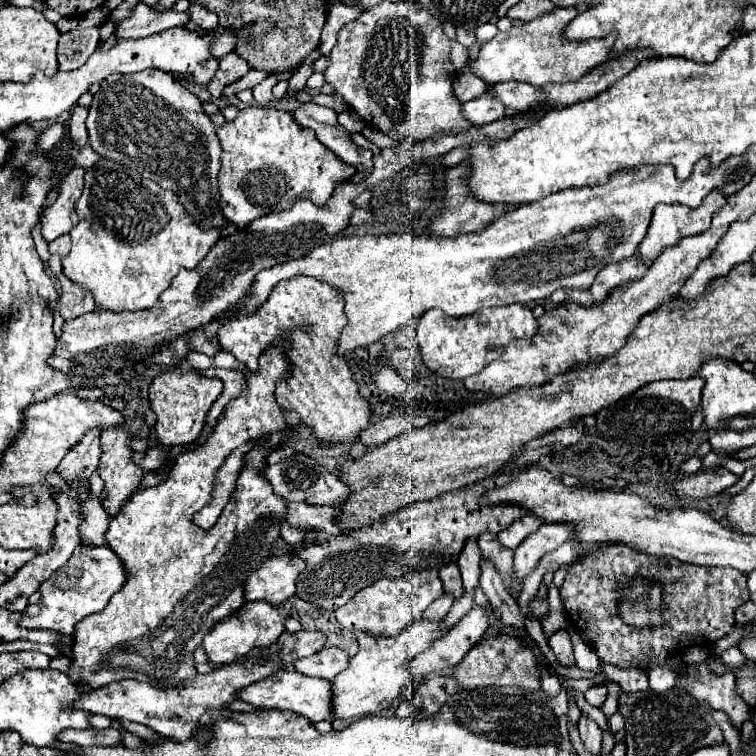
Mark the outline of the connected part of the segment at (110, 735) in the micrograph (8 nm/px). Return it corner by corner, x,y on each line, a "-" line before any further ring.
67,729
57,735
61,743
73,745
97,745
97,747
113,747
121,743
121,733
115,729

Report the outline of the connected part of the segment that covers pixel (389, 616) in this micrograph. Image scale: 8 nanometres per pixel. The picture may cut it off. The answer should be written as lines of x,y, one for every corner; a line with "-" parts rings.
437,569
411,571
395,579
379,579
369,587
359,589
343,607
335,609
335,617
345,629
369,631
373,635
383,635
383,637
397,635
401,633
401,629
405,629
405,625
419,619
421,613
427,609
427,605
439,599
441,595
443,595
443,585

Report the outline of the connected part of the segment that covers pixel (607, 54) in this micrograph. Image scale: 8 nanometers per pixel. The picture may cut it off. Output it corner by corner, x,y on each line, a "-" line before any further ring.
555,7
551,13
545,13
523,27
513,27
507,33
497,33
489,43
485,43
479,51
479,57
471,61
473,75
481,77
485,83
501,83
501,81
521,81
533,87
543,87
547,83
561,81
577,81
589,69
599,67
601,63
611,59
615,51
613,43
617,33
609,33
603,39
587,39
587,41
569,41
565,39
565,27
577,17
575,7

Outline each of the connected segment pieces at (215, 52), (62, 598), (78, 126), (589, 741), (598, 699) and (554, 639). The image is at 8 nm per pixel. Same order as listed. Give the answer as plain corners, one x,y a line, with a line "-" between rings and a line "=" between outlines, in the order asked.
222,34
218,36
212,47
211,47
211,54
214,58
220,59
224,55
230,53
237,43
237,38
232,34
=
81,543
73,551
67,565
57,569
57,573
53,573
53,577
49,577
49,581
41,585
40,604
28,605
22,612
19,625
27,629
49,629
64,635
73,635
75,625
87,615
101,611
109,603
111,595
123,587
125,579
127,575
121,561
107,545
95,547
=
75,107
71,117
69,117
69,135
73,139
73,147
81,149
87,143
87,127
85,127
85,119
87,119
89,109
87,107
=
581,715
581,719
579,719
577,725
579,725
579,733
581,733
583,745
585,745
593,755
599,755
599,751
601,751
601,735
603,735
601,727
599,727
595,721
587,719
585,715
=
599,683
599,685
593,685
591,689
585,692
585,700
589,701
593,707
601,707
607,695
609,695
609,691
605,689
605,683
=
565,629
561,631
555,631
551,637
549,637
549,647
553,649
557,661
561,665
575,665
575,659
573,659
573,645
571,645
571,639
569,639
569,633

